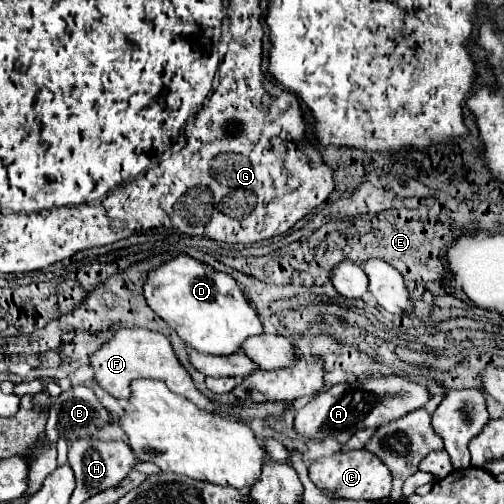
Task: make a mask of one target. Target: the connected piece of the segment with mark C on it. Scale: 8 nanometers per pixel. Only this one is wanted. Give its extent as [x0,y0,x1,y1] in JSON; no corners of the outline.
[308,450,392,500]

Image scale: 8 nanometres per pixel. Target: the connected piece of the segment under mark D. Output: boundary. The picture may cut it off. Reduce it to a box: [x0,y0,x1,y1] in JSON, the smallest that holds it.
[144,256,262,354]

